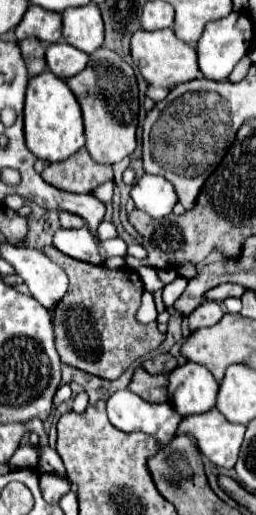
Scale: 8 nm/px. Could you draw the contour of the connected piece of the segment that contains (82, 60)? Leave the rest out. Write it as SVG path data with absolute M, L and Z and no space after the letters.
M57 42L47 48L47 66L59 78L71 78L79 74L89 62L89 56L67 42Z

